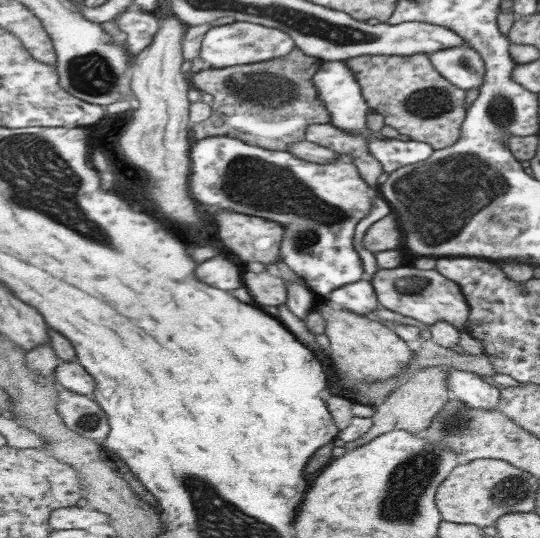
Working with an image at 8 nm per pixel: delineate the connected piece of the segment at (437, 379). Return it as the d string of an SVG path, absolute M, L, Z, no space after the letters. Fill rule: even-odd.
M446 365L424 367L399 384L383 402L376 405L372 416L373 429L355 442L346 443L344 448L347 452L364 446L387 432L410 431L418 435L426 431L436 416L441 414L444 407L450 403L450 400L455 398L449 385L449 369Z

